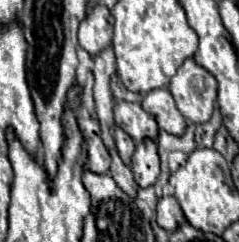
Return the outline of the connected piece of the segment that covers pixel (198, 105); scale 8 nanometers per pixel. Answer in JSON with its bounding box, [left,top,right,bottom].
[169,58,217,122]

